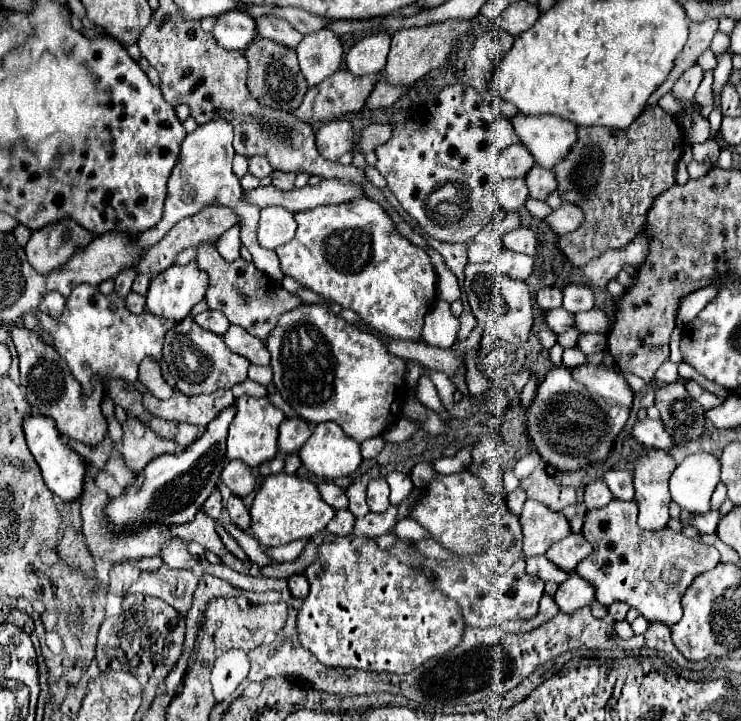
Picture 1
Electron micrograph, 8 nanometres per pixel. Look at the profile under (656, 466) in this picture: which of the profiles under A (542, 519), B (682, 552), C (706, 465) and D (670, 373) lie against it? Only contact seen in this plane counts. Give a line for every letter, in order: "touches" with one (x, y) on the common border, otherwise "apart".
A: apart
B: touches (637, 520)
C: touches (668, 483)
D: apart

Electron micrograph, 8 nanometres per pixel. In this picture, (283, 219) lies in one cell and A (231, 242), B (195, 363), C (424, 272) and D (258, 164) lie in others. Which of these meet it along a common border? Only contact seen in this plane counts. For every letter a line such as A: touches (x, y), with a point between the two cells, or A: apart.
A: apart
B: apart
C: touches (294, 233)
D: apart

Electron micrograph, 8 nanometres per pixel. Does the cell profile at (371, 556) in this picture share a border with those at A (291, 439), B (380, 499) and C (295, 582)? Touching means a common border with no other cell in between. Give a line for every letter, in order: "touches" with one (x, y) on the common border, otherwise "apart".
A: apart
B: apart
C: touches (308, 584)

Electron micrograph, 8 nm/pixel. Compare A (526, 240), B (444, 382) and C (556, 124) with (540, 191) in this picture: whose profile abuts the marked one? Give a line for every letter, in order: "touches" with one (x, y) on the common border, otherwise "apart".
A: apart
B: apart
C: touches (543, 167)

